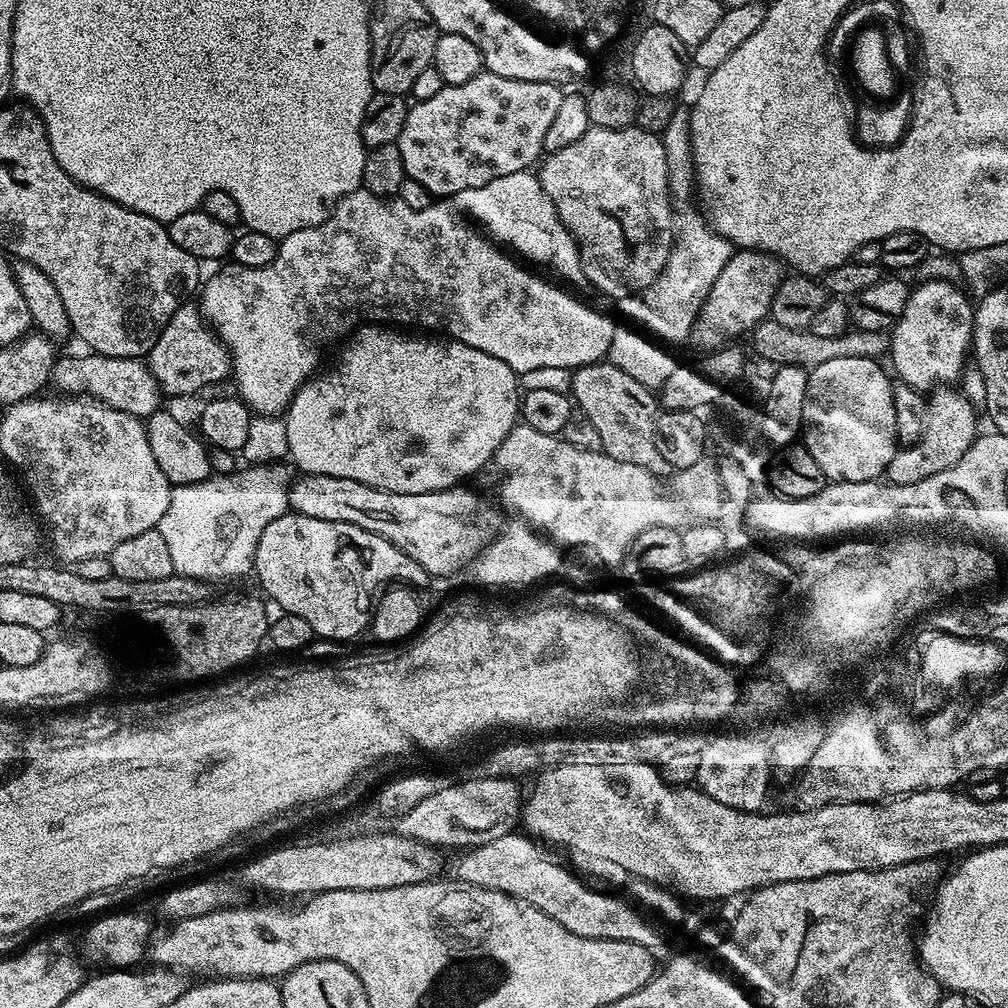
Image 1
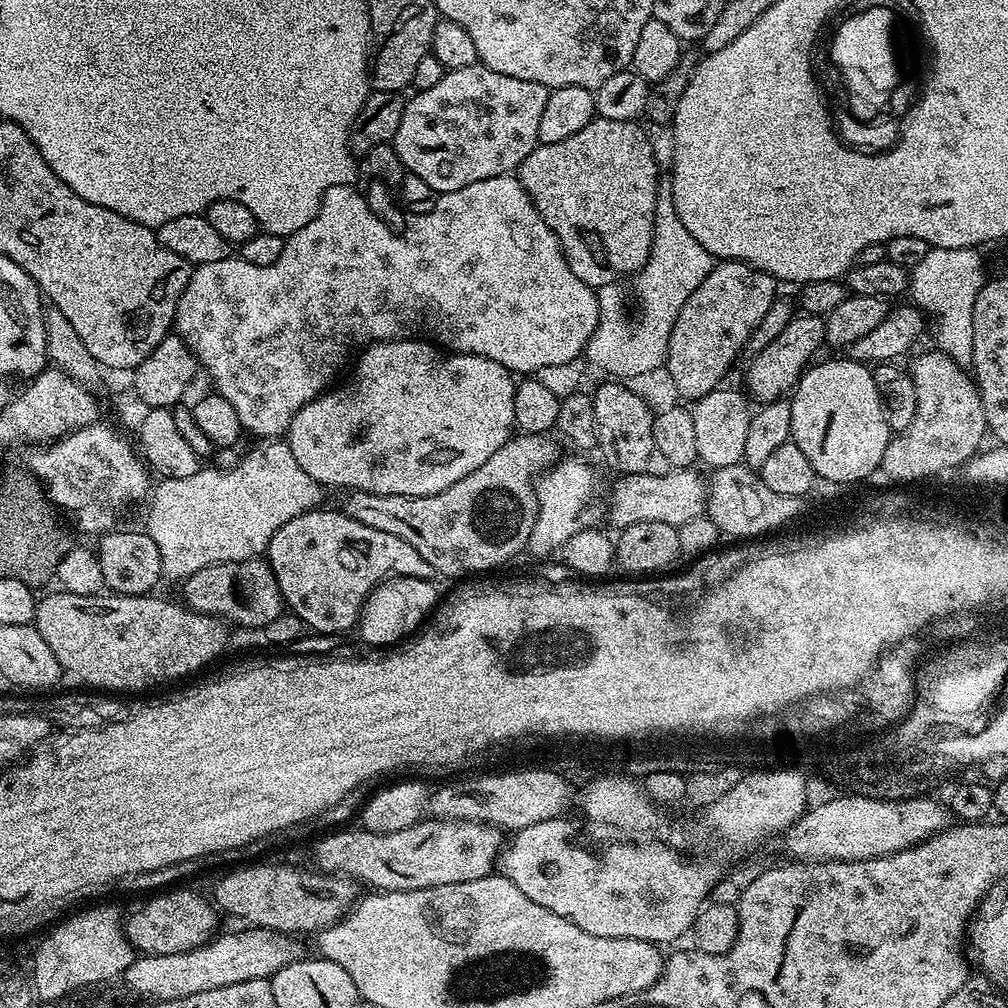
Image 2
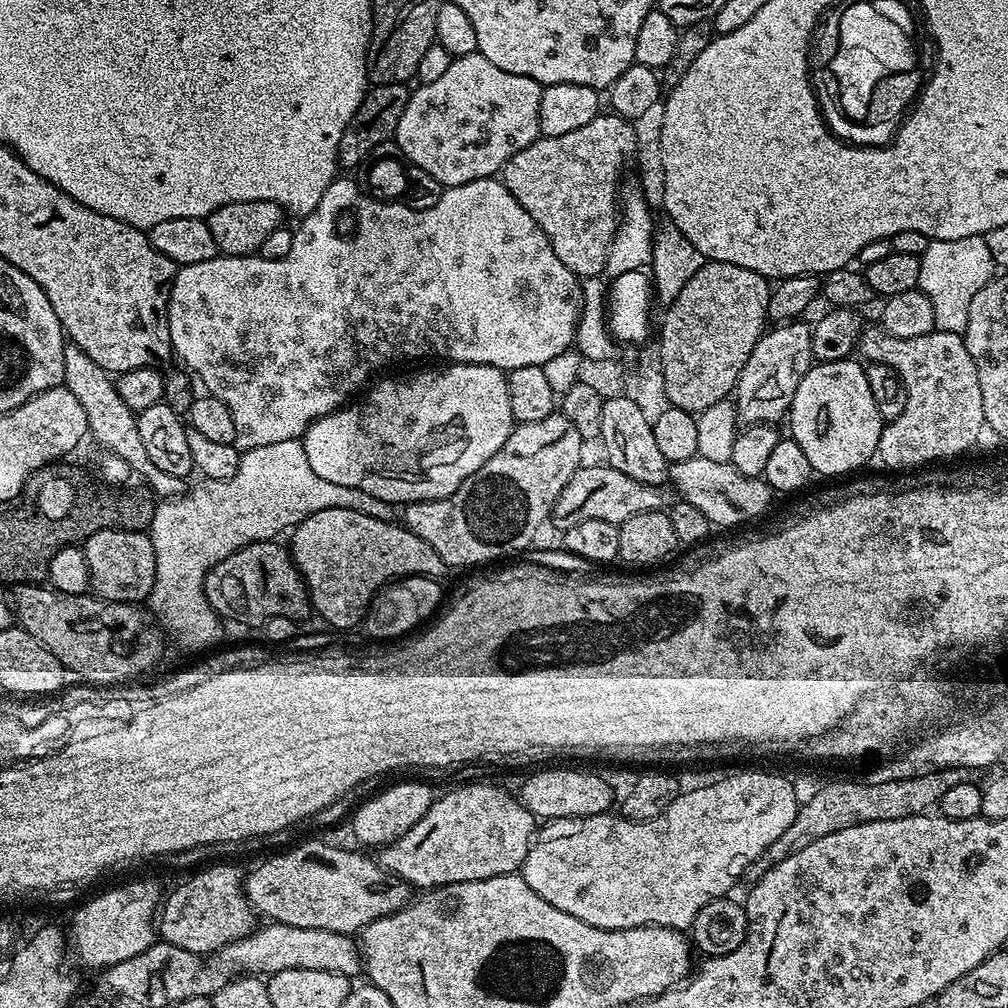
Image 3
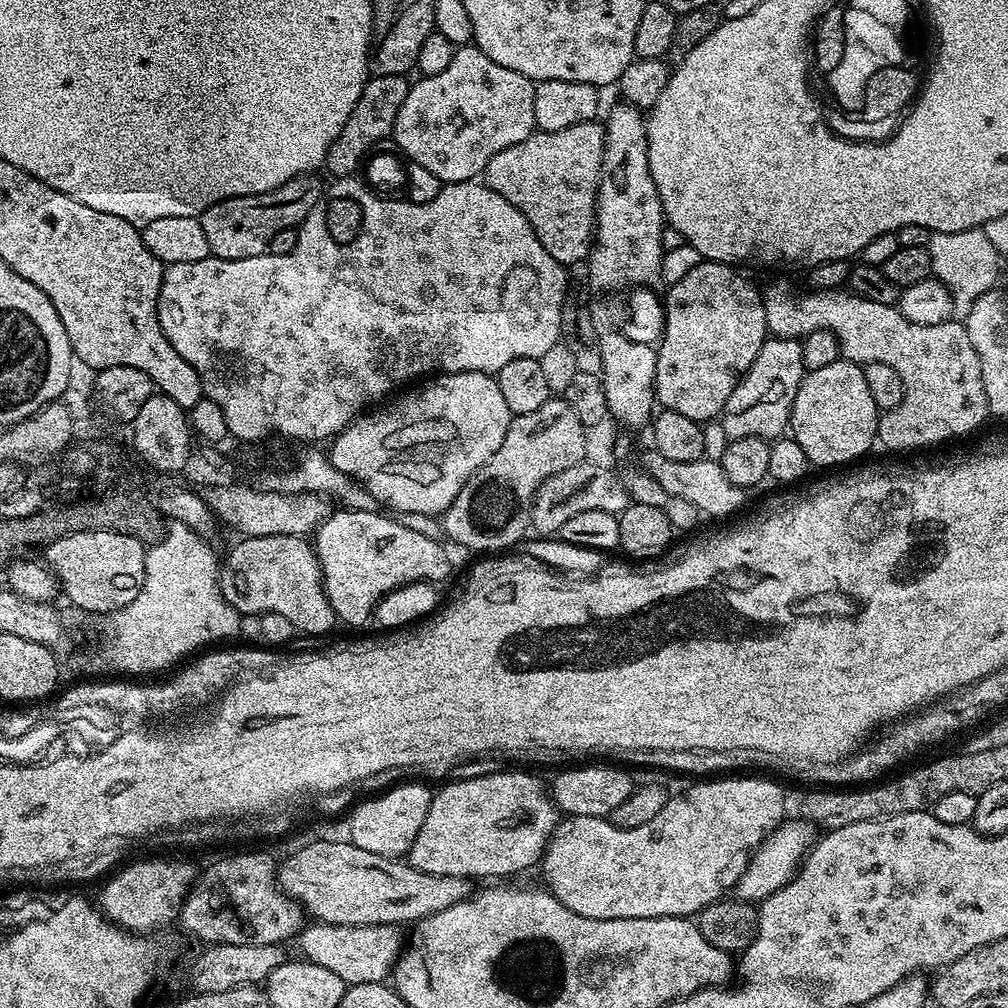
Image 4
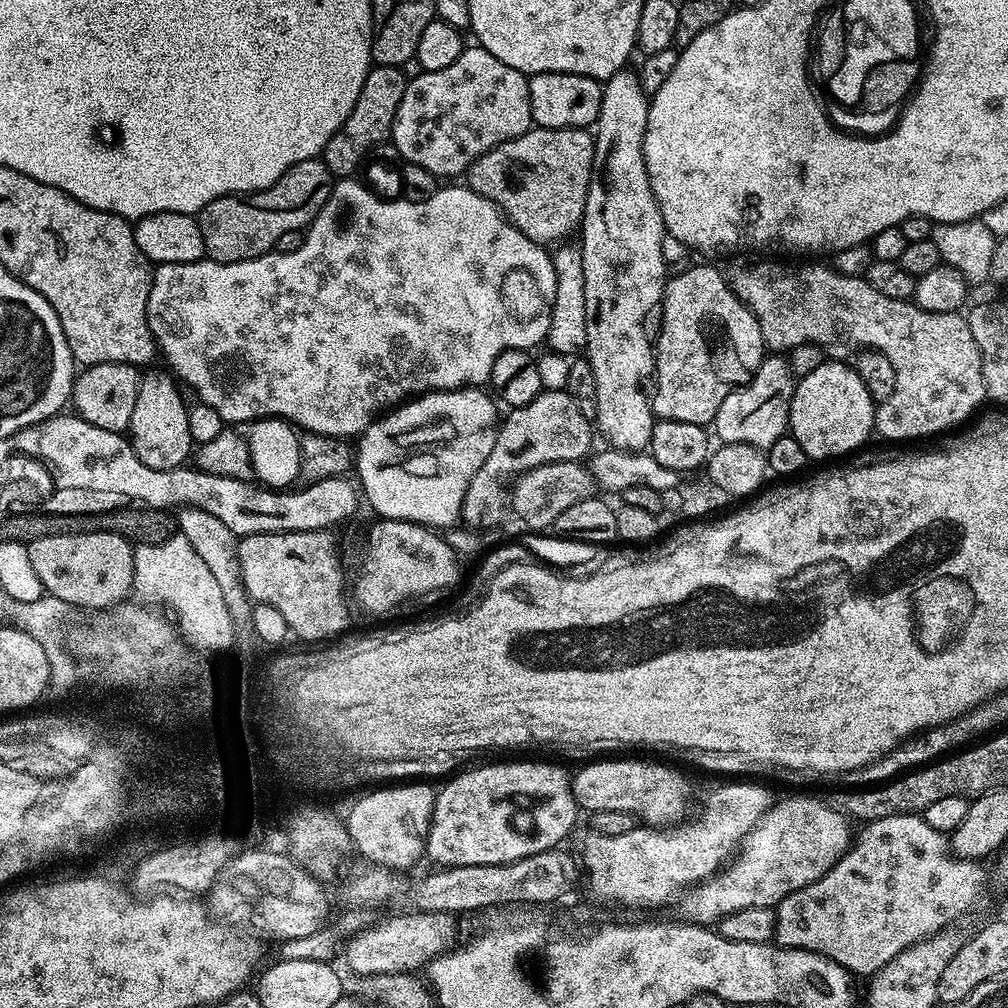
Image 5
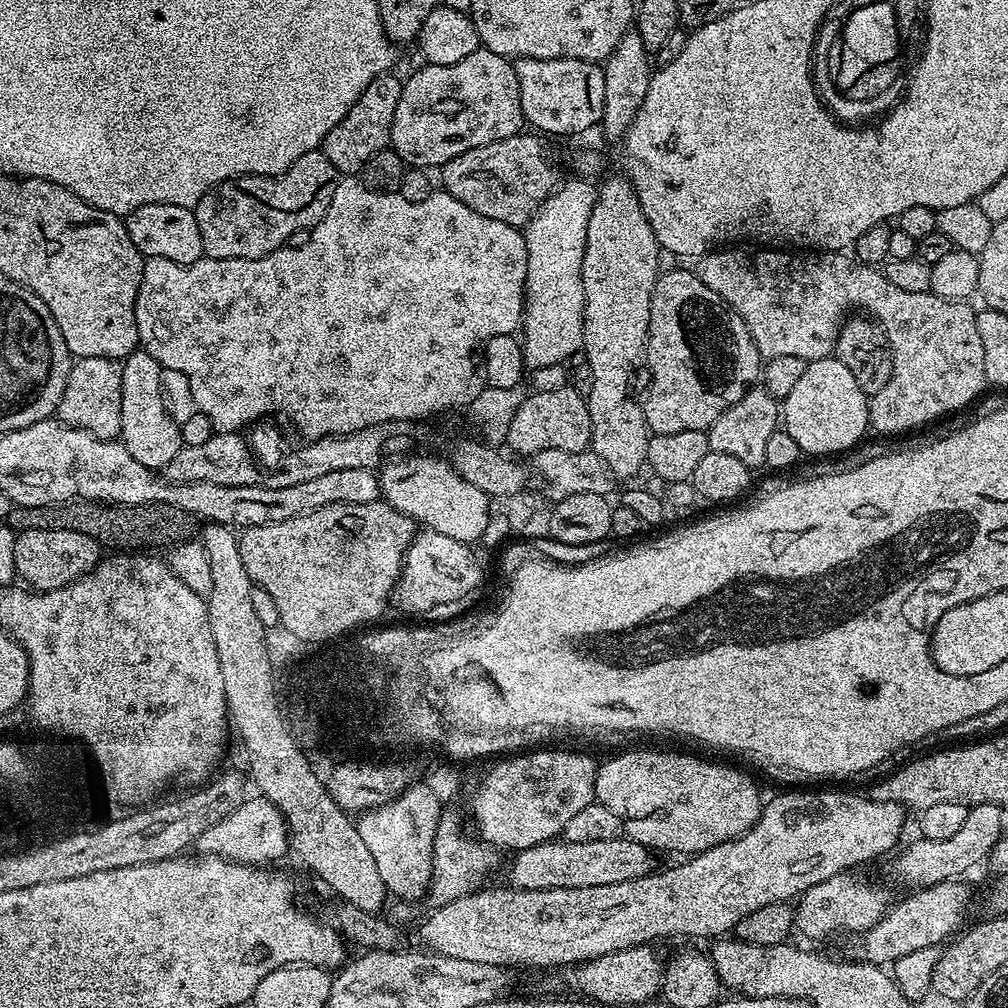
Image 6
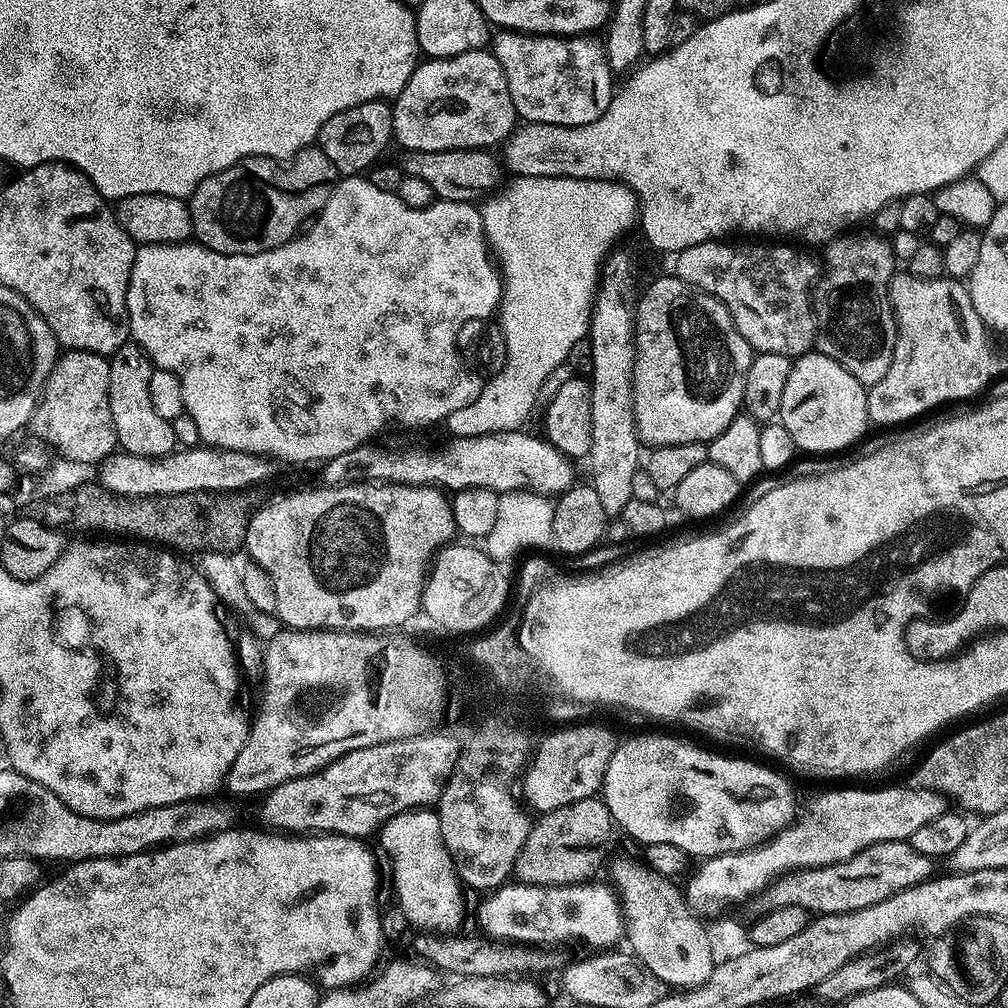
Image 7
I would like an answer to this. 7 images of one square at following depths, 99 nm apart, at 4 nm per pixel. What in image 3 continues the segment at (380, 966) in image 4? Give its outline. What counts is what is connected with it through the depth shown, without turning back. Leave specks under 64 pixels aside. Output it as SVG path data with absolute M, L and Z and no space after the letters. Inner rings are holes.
M275 922L258 932L245 934L224 945L219 963L229 969L241 968L244 974L271 974L282 970L326 970L339 976L355 978L362 972L362 952L351 935L330 930L310 930L302 926L286 926ZM232 967L232 968L231 968ZM264 972L264 973L260 973Z

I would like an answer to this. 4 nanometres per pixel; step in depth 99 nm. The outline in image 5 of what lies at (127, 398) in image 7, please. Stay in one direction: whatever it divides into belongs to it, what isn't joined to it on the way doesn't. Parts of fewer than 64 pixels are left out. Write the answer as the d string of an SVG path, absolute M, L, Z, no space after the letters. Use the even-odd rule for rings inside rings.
M167 371L147 372L140 377L138 398L134 402L134 414L130 414L127 435L132 441L133 450L142 462L146 462L146 466L154 466L154 470L181 467L187 461L184 459L187 456L189 459L194 452L188 421L189 405L184 404L176 389L177 381Z

